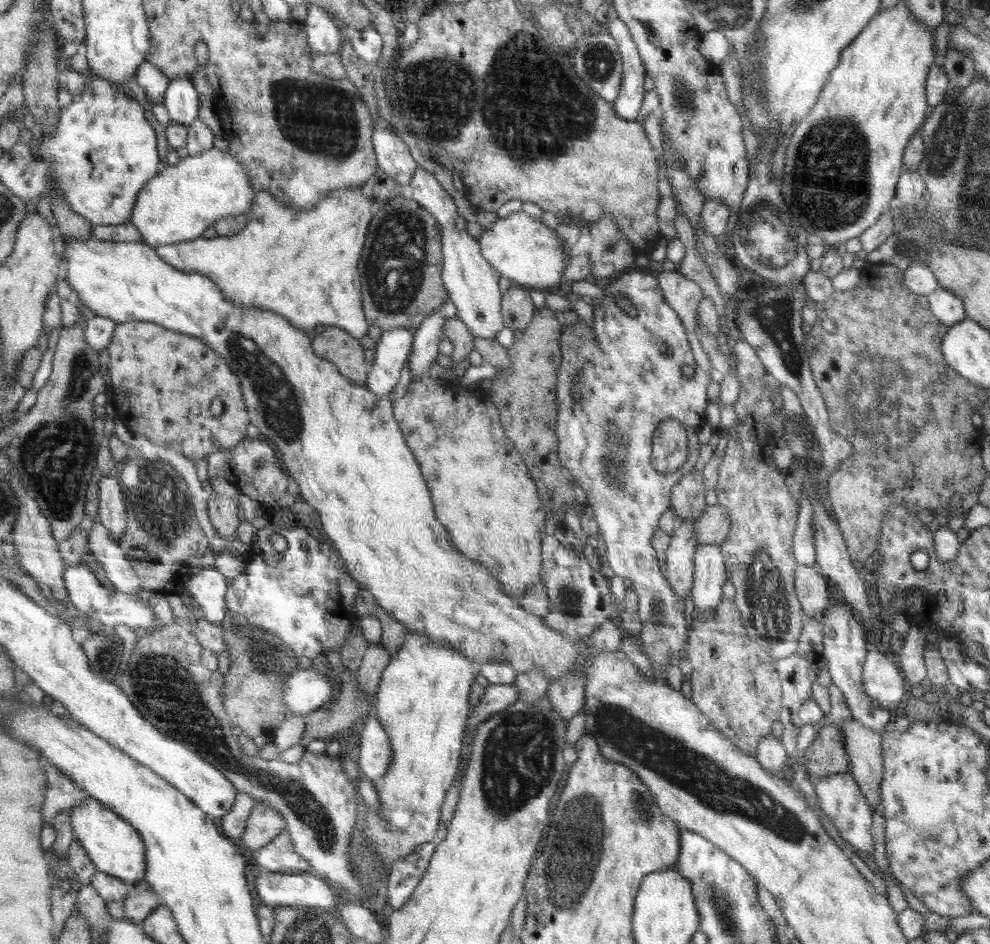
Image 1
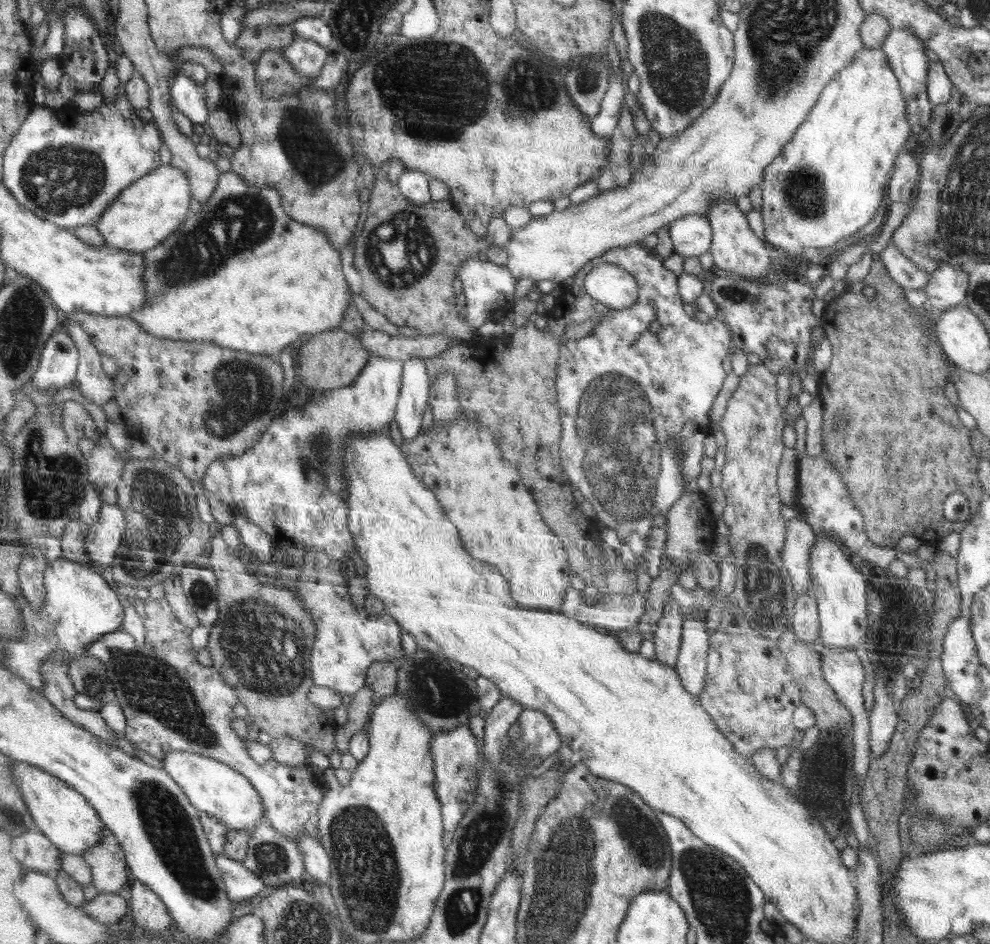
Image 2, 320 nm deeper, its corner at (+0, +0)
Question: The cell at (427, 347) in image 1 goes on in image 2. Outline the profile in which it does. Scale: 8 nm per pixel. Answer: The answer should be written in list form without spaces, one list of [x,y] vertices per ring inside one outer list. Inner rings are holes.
[[[416,357],[405,361],[401,398],[398,399],[397,417],[395,418],[405,442],[412,440],[421,432],[422,415],[428,406],[429,388],[431,387],[429,378],[425,359]]]

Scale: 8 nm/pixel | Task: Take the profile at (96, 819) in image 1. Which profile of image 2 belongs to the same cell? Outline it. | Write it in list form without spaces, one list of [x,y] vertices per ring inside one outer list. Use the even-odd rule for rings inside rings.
[[[14,761],[13,774],[16,775],[17,786],[20,786],[26,805],[35,819],[34,828],[41,830],[62,851],[81,856],[94,845],[101,844],[101,838],[106,837],[106,827],[85,795],[62,779],[26,762]]]

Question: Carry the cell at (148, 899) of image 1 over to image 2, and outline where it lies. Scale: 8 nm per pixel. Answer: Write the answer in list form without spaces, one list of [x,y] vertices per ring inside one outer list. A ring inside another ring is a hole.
[[[113,892],[100,893],[92,900],[85,902],[84,909],[98,922],[114,923],[121,920],[128,910],[128,902]]]

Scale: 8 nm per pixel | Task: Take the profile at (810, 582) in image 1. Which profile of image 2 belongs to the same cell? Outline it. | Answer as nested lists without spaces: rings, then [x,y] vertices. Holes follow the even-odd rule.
[[[793,518],[787,522],[781,559],[789,574],[794,596],[812,591],[809,556],[816,539],[816,533],[806,521]]]

